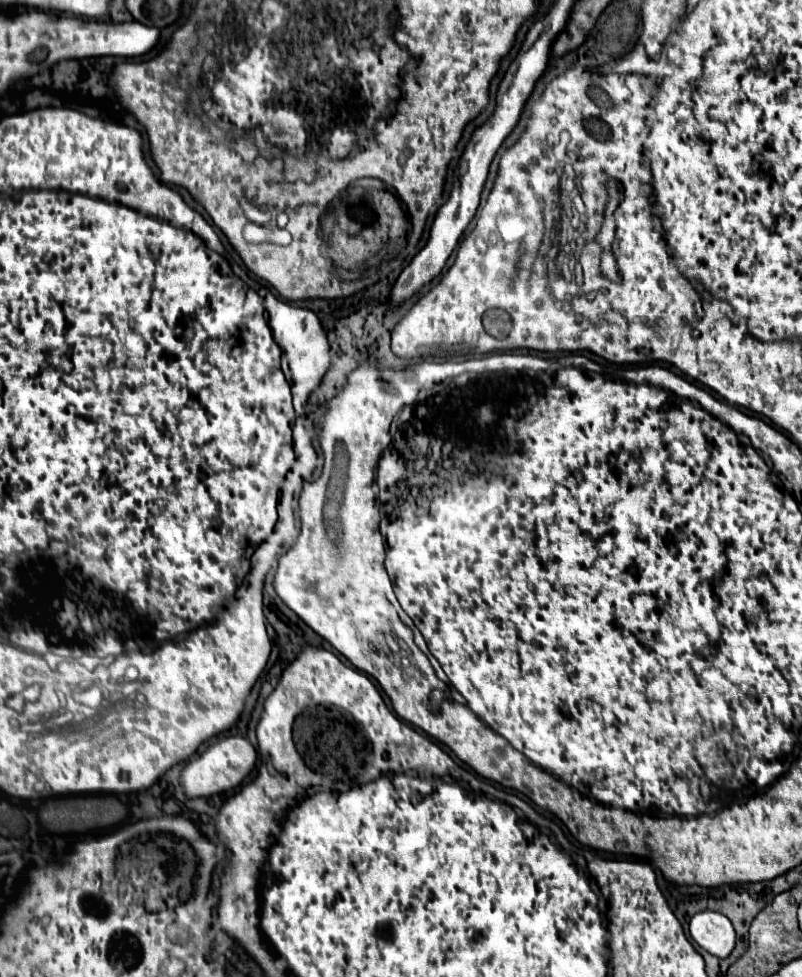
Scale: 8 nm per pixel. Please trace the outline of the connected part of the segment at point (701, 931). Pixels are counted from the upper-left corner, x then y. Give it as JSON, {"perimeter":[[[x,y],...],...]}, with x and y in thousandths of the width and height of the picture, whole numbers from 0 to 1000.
{"perimeter":[[[890,932],[868,934],[860,941],[860,957],[878,973],[898,982],[908,980],[918,965],[918,955],[910,941]]]}

